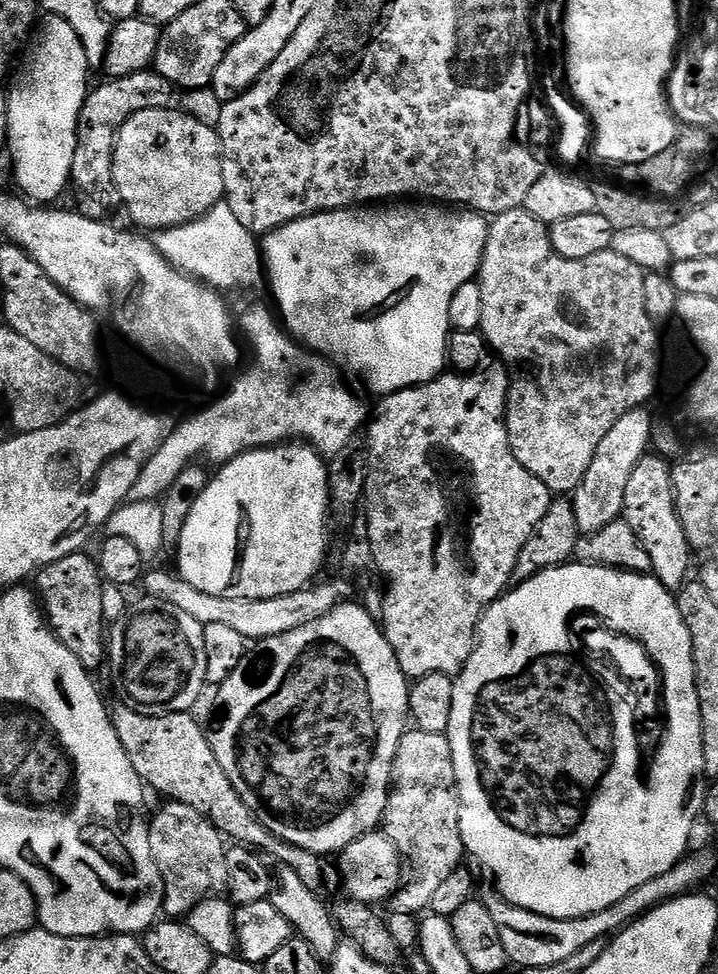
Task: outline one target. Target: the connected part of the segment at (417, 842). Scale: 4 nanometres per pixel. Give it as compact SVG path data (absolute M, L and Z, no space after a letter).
M419 730L405 731L400 739L398 754L392 767L392 787L388 798L386 823L382 831L400 851L406 861L406 868L412 871L412 881L405 883L393 894L390 901L392 912L416 916L430 909L430 898L438 891L438 886L445 878L450 878L454 870L465 863L466 853L460 829L460 795L456 789L454 758L450 742L445 734L426 734Z

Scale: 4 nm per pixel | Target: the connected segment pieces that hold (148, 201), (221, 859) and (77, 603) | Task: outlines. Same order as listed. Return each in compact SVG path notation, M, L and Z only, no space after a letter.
M172 106L142 110L131 116L116 136L112 151L112 187L138 227L151 230L176 228L205 216L214 205L221 203L224 195L221 159L220 134L216 128L206 126L198 122L198 118L190 118L183 110Z
M175 802L165 805L156 817L151 817L148 826L150 854L164 883L163 915L184 918L202 901L227 889L226 840L209 820L198 814L198 810Z
M81 550L58 562L50 562L45 568L35 573L34 592L44 613L47 627L52 633L82 662L89 670L104 668L106 664L106 621L102 614L102 594L105 579L100 575L100 565L95 559Z

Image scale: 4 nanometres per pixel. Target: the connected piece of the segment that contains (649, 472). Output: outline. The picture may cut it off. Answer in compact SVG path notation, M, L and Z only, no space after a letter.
M646 454L640 459L638 466L634 466L634 474L630 474L630 482L626 482L622 518L630 530L638 534L638 542L646 546L646 554L650 554L651 575L662 582L664 588L679 590L689 579L694 553L688 544L686 530L682 530L676 500L672 497L672 468L662 457L652 455Z

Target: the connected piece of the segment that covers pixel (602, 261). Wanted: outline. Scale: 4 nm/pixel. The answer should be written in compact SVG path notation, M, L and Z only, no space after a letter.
M523 207L515 208L509 212L504 212L501 216L495 217L488 225L488 237L484 246L484 256L480 259L480 270L478 273L478 285L480 284L480 326L487 347L497 352L499 359L503 361L509 369L515 370L514 376L520 380L532 380L536 387L536 396L540 399L540 405L536 412L516 412L509 411L506 417L506 427L508 430L508 441L512 447L514 458L548 487L553 494L571 494L582 482L602 438L610 434L610 426L622 418L630 410L647 405L648 399L656 392L656 375L660 372L660 346L662 340L656 336L656 326L646 310L646 294L644 293L644 277L646 273L643 268L639 268L630 258L622 258L622 254L611 250L605 250L594 254L592 257L581 260L571 260L559 252L552 249L552 243L548 237L548 228L530 213L525 212Z

